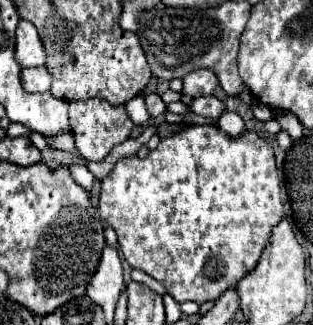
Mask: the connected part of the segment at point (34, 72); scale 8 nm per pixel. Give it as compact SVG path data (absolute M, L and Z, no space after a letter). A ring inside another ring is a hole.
M30 67L22 69L22 87L30 93L46 93L50 89L50 75L46 67Z

